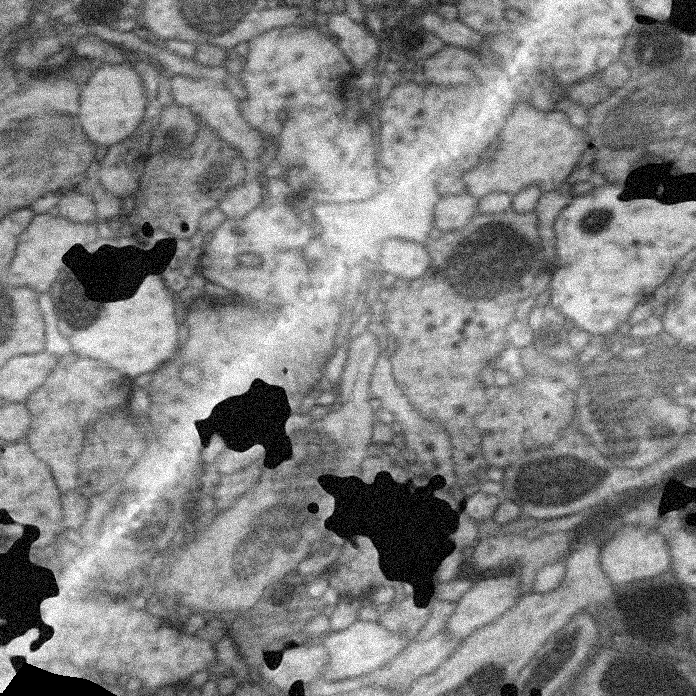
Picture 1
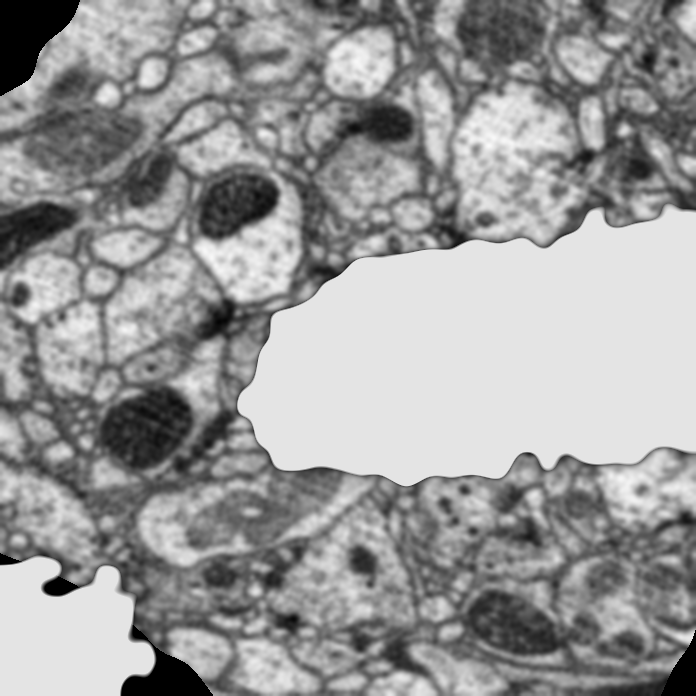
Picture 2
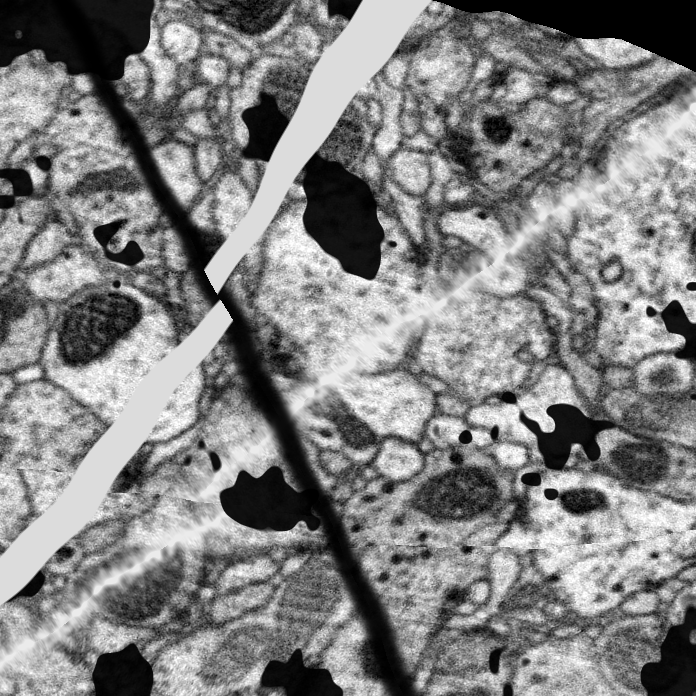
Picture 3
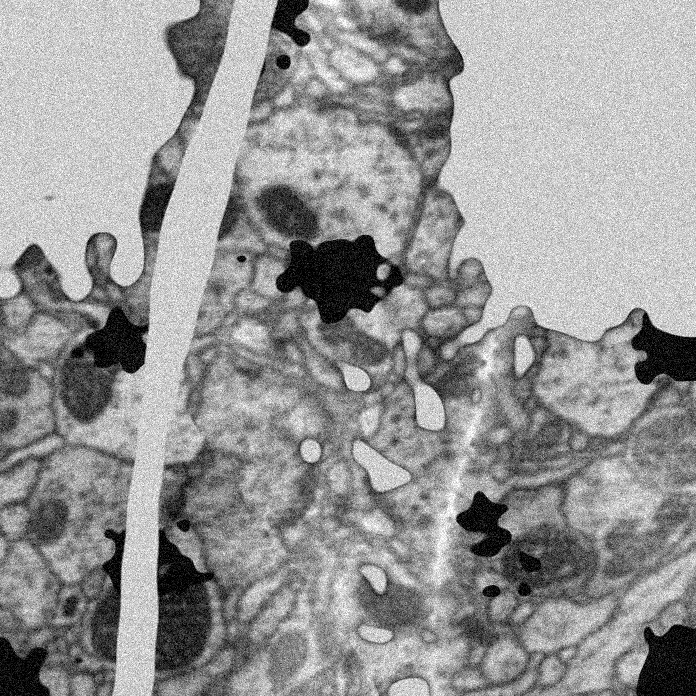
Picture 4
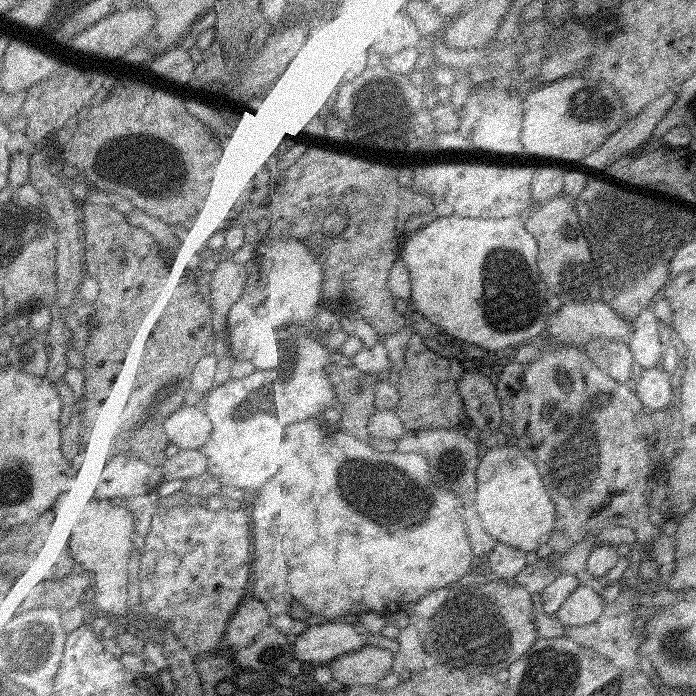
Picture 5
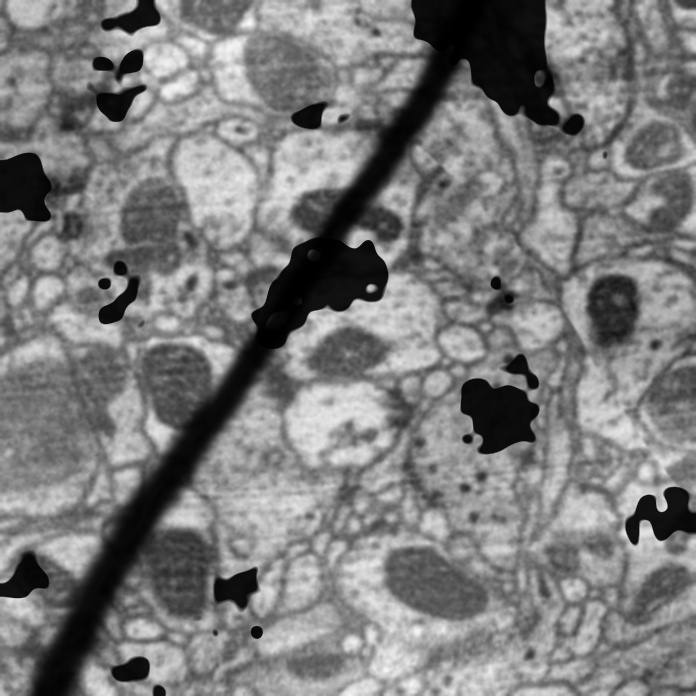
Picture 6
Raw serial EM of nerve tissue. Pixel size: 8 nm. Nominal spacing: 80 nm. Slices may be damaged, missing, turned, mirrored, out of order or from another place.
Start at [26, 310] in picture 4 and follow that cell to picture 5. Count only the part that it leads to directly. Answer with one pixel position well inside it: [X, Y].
[614, 359]

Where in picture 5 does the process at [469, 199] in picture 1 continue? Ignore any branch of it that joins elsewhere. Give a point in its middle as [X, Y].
[186, 464]

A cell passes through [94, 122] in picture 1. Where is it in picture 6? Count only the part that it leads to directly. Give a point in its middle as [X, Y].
[219, 182]

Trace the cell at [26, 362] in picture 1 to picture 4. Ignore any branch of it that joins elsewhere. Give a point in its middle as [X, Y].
[15, 486]

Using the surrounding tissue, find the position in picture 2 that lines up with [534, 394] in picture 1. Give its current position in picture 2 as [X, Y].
[540, 540]

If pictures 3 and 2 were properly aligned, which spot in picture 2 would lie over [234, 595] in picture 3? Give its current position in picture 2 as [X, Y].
[234, 459]

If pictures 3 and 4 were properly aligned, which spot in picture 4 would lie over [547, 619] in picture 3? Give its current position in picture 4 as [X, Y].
[578, 444]

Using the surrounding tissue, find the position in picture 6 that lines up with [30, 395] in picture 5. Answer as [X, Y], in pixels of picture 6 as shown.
[603, 409]

